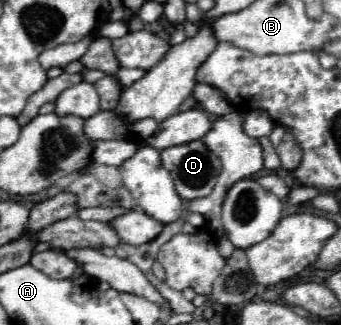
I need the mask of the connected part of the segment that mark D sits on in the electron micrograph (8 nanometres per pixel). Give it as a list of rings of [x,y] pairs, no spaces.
[[[189,141],[161,151],[163,167],[173,175],[181,199],[191,201],[205,197],[217,183],[221,161],[203,141]]]

